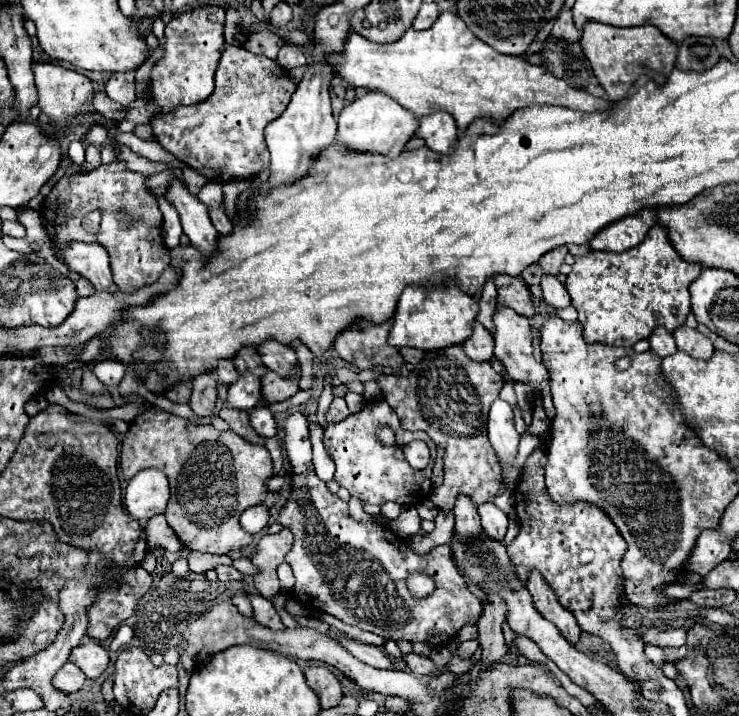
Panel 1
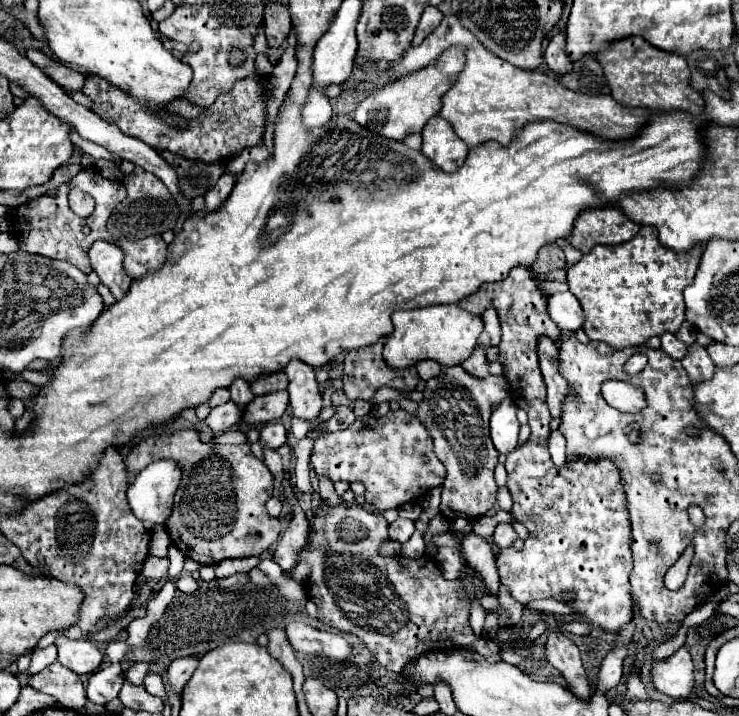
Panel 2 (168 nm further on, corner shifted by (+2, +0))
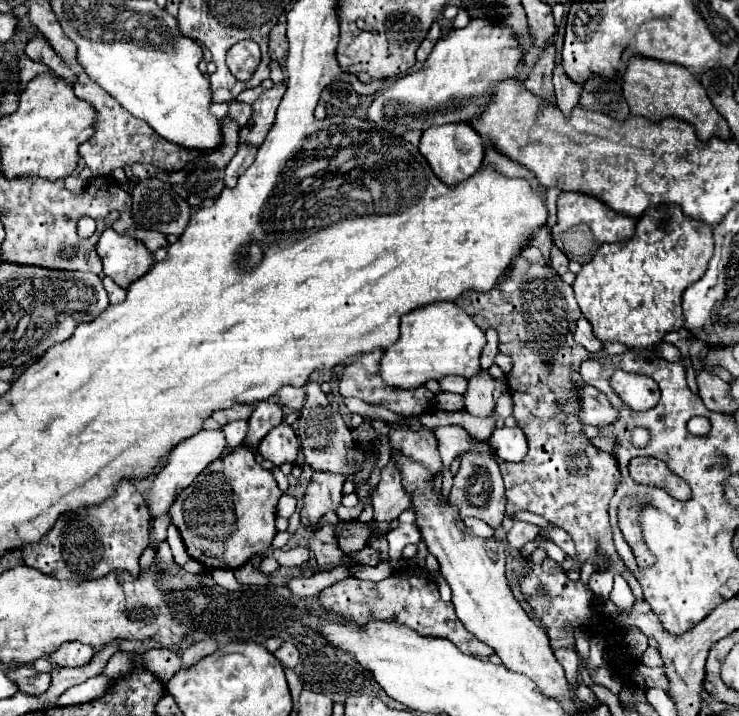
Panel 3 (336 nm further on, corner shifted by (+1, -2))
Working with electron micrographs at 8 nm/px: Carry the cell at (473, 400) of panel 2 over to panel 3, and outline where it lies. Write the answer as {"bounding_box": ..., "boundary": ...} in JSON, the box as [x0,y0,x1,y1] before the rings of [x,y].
{"bounding_box":[448,436,506,528],"boundary":[[[470,436],[470,440],[478,450],[460,454],[460,468],[454,476],[454,486],[452,486],[452,492],[448,496],[448,504],[458,508],[460,520],[474,516],[474,518],[484,520],[492,528],[496,528],[496,526],[500,526],[500,522],[504,518],[504,510],[506,510],[506,496],[504,496],[504,482],[500,476],[500,468],[498,468],[496,456],[490,450],[488,442],[476,440],[472,436]]]}

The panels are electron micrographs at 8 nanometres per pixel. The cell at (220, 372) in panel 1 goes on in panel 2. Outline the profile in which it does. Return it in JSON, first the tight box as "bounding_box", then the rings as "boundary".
{"bounding_box":[229,378,255,412],"boundary":[[[241,378],[233,382],[229,392],[231,392],[231,400],[241,408],[241,412],[245,412],[245,406],[255,398],[255,394],[249,390],[249,384],[245,380],[241,380]]]}

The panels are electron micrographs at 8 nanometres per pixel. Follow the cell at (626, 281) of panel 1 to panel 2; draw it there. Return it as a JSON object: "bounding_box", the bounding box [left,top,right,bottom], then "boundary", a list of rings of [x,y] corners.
{"bounding_box":[567,226,703,350],"boundary":[[[643,226],[639,234],[617,246],[595,246],[589,254],[585,254],[575,266],[567,270],[569,290],[577,296],[583,312],[585,312],[585,334],[591,340],[605,342],[617,350],[641,346],[651,336],[661,336],[663,332],[677,332],[685,320],[683,306],[683,288],[693,284],[699,258],[703,254],[703,246],[693,246],[685,254],[677,254],[667,246],[661,246],[657,238],[657,230],[653,226]]]}

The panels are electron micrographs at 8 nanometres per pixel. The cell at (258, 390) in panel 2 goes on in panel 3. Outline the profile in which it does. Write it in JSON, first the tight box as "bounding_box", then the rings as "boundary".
{"bounding_box":[274,386,306,410],"boundary":[[[282,386],[278,390],[278,394],[274,396],[274,400],[278,400],[282,406],[290,406],[294,410],[300,410],[304,400],[306,400],[306,390],[304,388],[296,388],[296,386]]]}

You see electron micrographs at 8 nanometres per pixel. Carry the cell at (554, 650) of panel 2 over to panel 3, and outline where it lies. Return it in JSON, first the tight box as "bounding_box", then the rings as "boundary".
{"bounding_box":[554,648,580,684],"boundary":[[[558,648],[558,650],[554,650],[554,656],[562,664],[568,682],[574,684],[574,678],[578,678],[578,668],[580,668],[580,658],[578,658],[576,650],[574,648]]]}

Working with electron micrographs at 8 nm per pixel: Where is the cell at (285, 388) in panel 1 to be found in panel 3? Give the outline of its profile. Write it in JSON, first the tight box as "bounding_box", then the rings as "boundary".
{"bounding_box":[246,400,284,446],"boundary":[[[264,400],[264,402],[258,402],[252,416],[250,416],[250,428],[248,428],[248,434],[246,434],[246,446],[258,446],[258,442],[274,428],[278,426],[280,422],[284,420],[284,414],[282,414],[282,408],[272,402],[272,400]]]}

